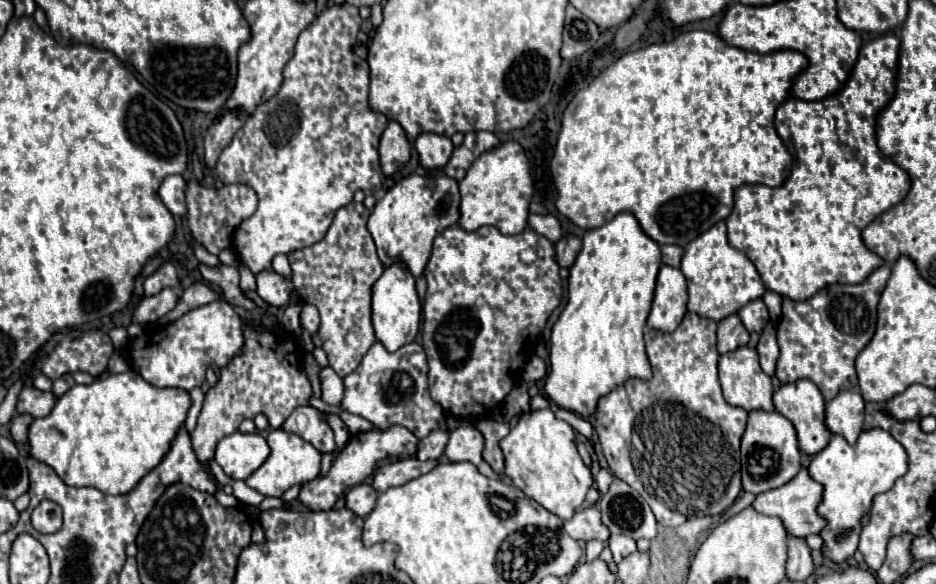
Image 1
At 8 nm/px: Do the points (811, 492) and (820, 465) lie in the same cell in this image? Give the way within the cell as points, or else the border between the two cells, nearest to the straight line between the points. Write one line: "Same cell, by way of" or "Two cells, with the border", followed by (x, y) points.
Two cells, with the border (807, 469), (811, 479), (819, 483), (823, 488), (822, 499), (816, 512), (819, 514), (819, 517), (825, 520), (825, 526), (818, 534)

